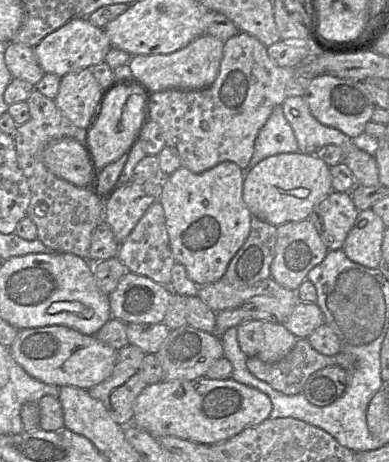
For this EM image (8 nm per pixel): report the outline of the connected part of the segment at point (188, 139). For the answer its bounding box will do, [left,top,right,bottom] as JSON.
[149,32,325,173]

